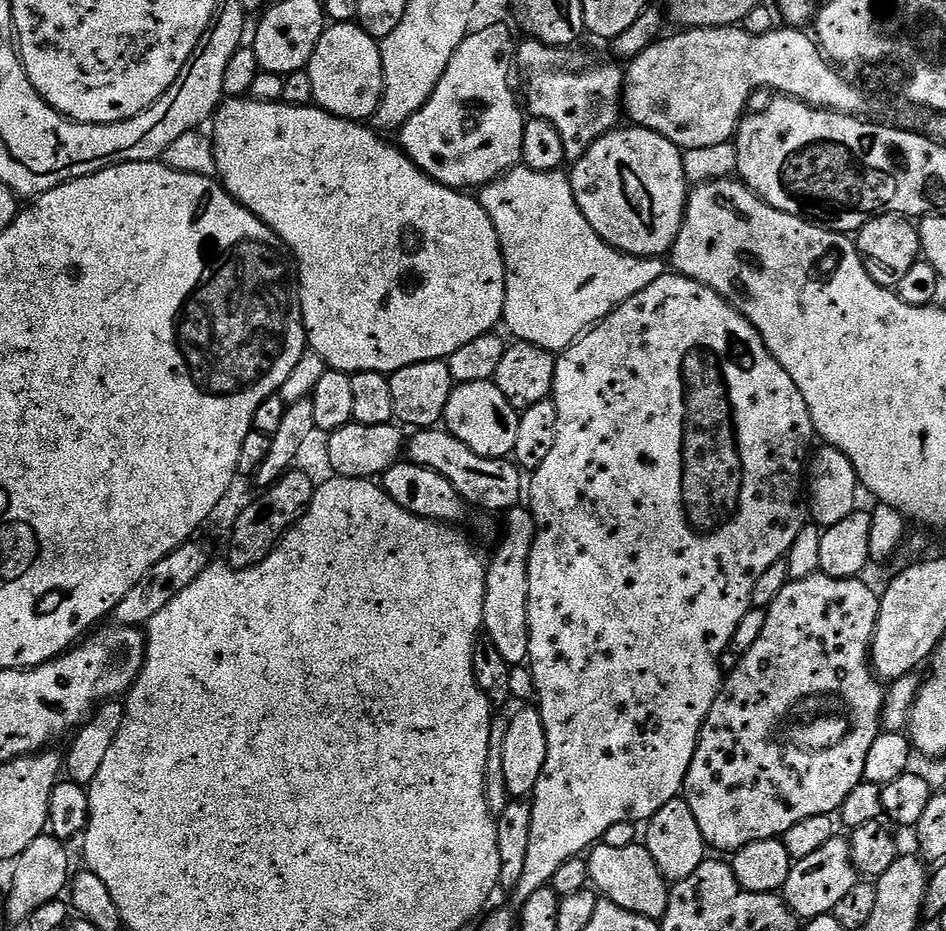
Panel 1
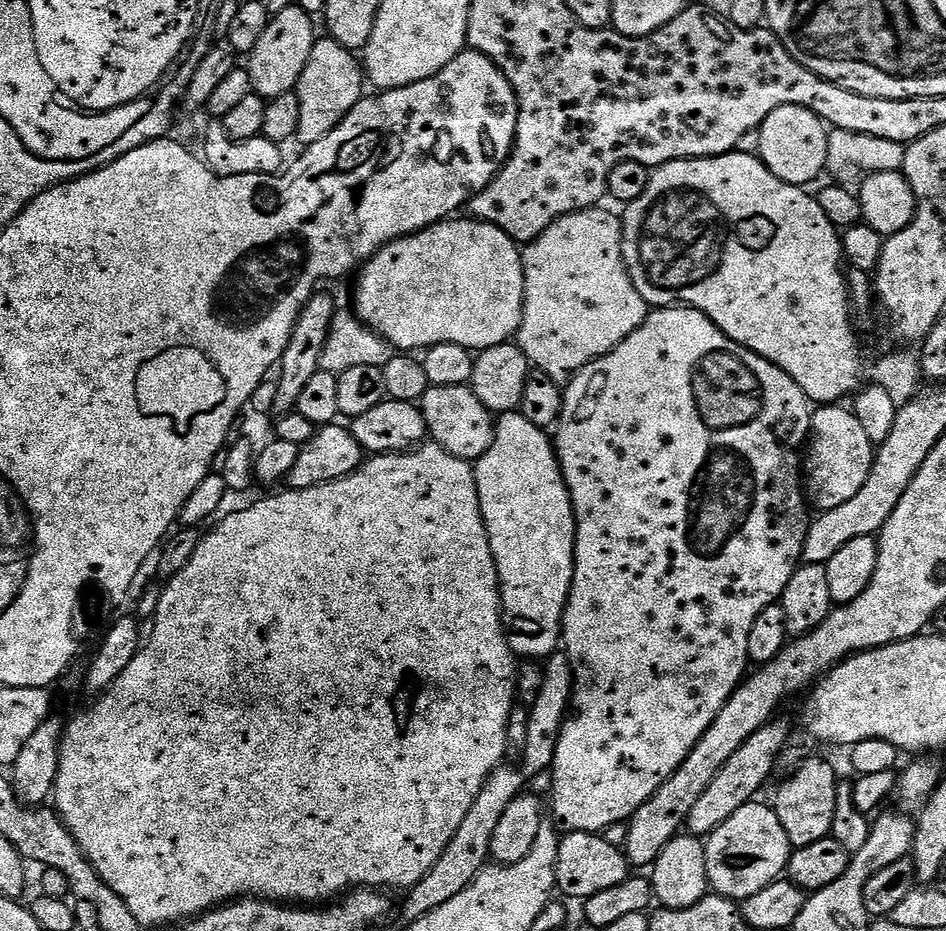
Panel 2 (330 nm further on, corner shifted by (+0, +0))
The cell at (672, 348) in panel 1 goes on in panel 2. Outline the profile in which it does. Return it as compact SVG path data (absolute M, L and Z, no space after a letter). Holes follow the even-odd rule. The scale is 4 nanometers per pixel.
M673 306L673 307L670 307L670 308L658 308L658 309L655 309L655 310L652 310L652 311L649 311L649 314L648 314L648 316L647 316L647 317L646 317L646 319L644 319L644 324L643 324L643 325L642 325L642 326L638 326L638 330L634 330L634 334L630 334L630 338L626 338L626 339L625 339L625 340L623 340L623 342L622 342L622 343L621 343L621 344L619 344L619 345L618 345L618 346L614 346L614 350L610 350L610 354L606 354L606 355L605 355L605 356L603 356L603 357L602 357L602 358L598 358L598 359L597 359L597 360L595 360L595 361L594 361L594 362L590 362L590 363L589 363L589 364L588 364L588 365L586 365L586 366L585 366L585 368L584 368L584 369L582 369L582 370L581 370L581 371L580 371L580 373L578 373L578 375L577 375L577 376L574 376L574 377L572 377L572 379L571 379L571 380L569 380L569 381L567 381L567 384L566 384L566 387L565 387L565 388L564 388L564 409L563 409L563 410L562 410L562 414L561 414L561 415L560 415L560 422L559 422L559 425L558 425L558 427L557 427L557 428L556 428L556 429L555 429L555 432L554 432L554 443L555 443L555 446L556 446L556 456L557 456L557 457L558 457L558 458L559 458L559 459L560 459L560 469L561 469L561 470L562 470L562 474L563 474L563 475L564 475L564 481L565 481L565 482L566 482L566 486L567 486L567 487L568 487L568 489L569 489L569 490L570 490L570 494L571 494L571 495L572 495L572 505L573 505L573 506L574 506L574 510L575 510L575 511L576 511L576 565L575 565L575 566L574 566L574 582L573 582L573 583L572 583L572 589L571 589L571 590L570 590L570 594L569 594L569 595L568 595L568 605L567 605L567 606L566 606L566 610L565 610L565 611L564 611L564 626L563 626L563 629L562 629L562 644L563 644L563 647L564 647L564 648L565 648L565 649L566 649L566 651L567 651L567 653L568 653L568 660L569 660L569 661L570 661L570 663L572 663L572 679L573 679L573 681L574 681L574 687L573 687L573 689L572 689L572 707L571 707L571 712L570 712L570 715L569 715L569 717L568 717L568 719L567 719L567 720L565 720L565 721L564 721L564 729L563 729L563 730L562 730L562 734L561 734L561 735L560 735L560 738L559 738L559 740L558 740L558 750L557 750L557 751L556 751L556 753L555 753L555 754L554 754L554 762L553 762L553 763L552 763L552 767L551 767L551 769L550 769L550 777L551 777L551 776L552 776L552 808L551 808L551 804L550 804L550 812L551 812L551 815L552 815L552 812L553 812L553 814L554 814L554 815L556 815L556 820L557 820L557 822L558 822L558 823L560 823L560 824L561 824L561 826L562 826L562 827L564 827L564 830L567 830L567 831L568 831L568 832L595 832L595 833L597 833L597 834L600 834L600 833L603 833L603 831L604 831L604 829L605 829L605 828L608 828L608 827L610 827L610 826L614 826L614 824L615 824L615 823L622 823L622 822L624 822L624 821L629 821L629 820L631 820L631 819L632 819L632 816L633 816L633 814L634 814L634 813L636 813L636 811L637 811L637 810L638 810L638 809L639 809L639 808L641 808L641 806L642 806L642 805L643 805L643 804L645 804L645 802L647 802L647 801L648 801L648 800L649 800L649 798L650 798L650 797L651 797L651 796L653 796L653 794L655 794L655 792L656 792L656 791L657 791L657 790L659 790L659 788L660 788L660 787L661 787L661 786L662 786L662 785L663 785L663 784L664 784L664 783L666 783L666 782L667 782L667 780L668 780L668 779L669 779L669 778L670 778L670 777L672 777L672 775L674 775L674 774L675 774L675 773L676 773L676 771L677 771L677 770L678 770L678 766L682 766L682 762L686 762L686 758L687 758L687 757L688 757L688 755L689 755L689 754L691 754L691 752L692 752L692 751L693 751L693 750L694 750L694 746L695 746L695 745L696 745L696 744L697 744L697 743L698 743L698 741L699 741L699 740L701 740L701 739L702 739L702 737L703 737L703 736L704 736L704 735L705 735L705 734L706 734L706 730L710 730L710 726L711 726L711 725L712 725L712 723L713 723L713 722L714 722L714 718L718 718L718 714L719 714L719 713L720 713L720 711L721 711L721 710L722 710L722 706L726 706L726 702L727 702L727 701L728 701L728 699L730 699L730 697L731 697L731 696L732 696L732 695L733 695L733 694L734 694L734 690L735 690L735 689L736 689L736 688L739 688L739 687L740 687L740 685L741 685L741 683L742 683L742 681L743 681L743 680L744 680L744 679L745 679L745 676L746 676L746 673L747 673L747 672L748 672L748 671L749 671L749 668L750 668L750 661L749 661L749 659L748 659L748 647L749 647L749 646L750 646L750 626L754 626L754 618L758 618L758 614L762 614L762 610L763 610L763 609L764 609L764 608L765 608L765 607L766 607L766 606L770 606L770 605L771 605L771 604L775 604L775 603L777 603L777 601L779 601L779 599L780 599L780 596L781 596L781 594L783 594L783 593L784 593L784 591L785 591L785 590L786 590L786 586L787 586L787 585L788 585L788 583L789 583L789 582L790 582L790 578L791 578L791 577L792 577L792 575L793 575L793 574L795 574L795 572L796 572L796 570L797 570L797 567L798 567L798 565L799 565L799 564L800 564L800 563L801 563L801 560L802 560L802 557L803 557L803 554L804 554L804 543L805 543L805 542L806 542L806 534L807 534L807 533L808 533L808 526L809 526L809 523L810 523L810 515L809 515L809 516L808 516L808 512L809 512L809 513L810 513L810 508L809 508L809 505L808 505L808 504L807 504L807 503L806 503L806 488L805 488L805 485L804 485L804 484L803 484L803 483L802 483L802 456L801 456L801 452L802 452L802 449L803 449L803 448L804 448L804 447L805 447L805 444L806 444L806 441L807 441L807 439L808 439L808 437L809 437L809 435L810 435L810 433L811 433L811 431L812 431L812 413L813 413L813 411L814 411L814 408L813 408L813 405L812 405L812 404L811 404L811 403L810 403L810 401L809 401L809 398L808 398L808 396L807 396L807 395L806 395L806 393L804 393L804 391L802 391L802 389L800 389L800 387L799 387L799 386L797 386L797 385L796 385L796 383L795 383L795 382L794 382L794 378L790 378L790 377L789 377L789 376L788 376L788 375L786 375L786 374L785 374L785 372L784 372L784 371L782 371L782 369L780 369L780 368L779 368L779 367L778 367L778 366L774 366L774 365L773 365L773 364L771 364L771 363L770 363L770 362L769 362L769 361L768 361L768 360L767 360L767 359L766 359L766 358L762 358L762 357L761 357L761 356L759 356L759 355L758 355L758 353L757 353L757 352L751 352L751 350L750 350L750 349L748 349L748 348L743 348L743 346L742 346L742 345L740 345L740 344L739 344L739 343L738 343L738 342L734 342L734 341L733 341L733 340L732 340L732 339L731 339L731 338L730 338L730 337L729 337L729 336L728 336L728 335L726 335L726 334L725 334L725 332L724 332L724 331L723 331L723 330L722 330L722 329L720 329L720 327L719 327L719 326L718 326L718 325L716 325L716 323L715 323L715 322L714 322L714 321L712 321L712 320L711 320L711 319L710 319L710 318L706 318L706 314L702 314L702 313L701 313L701 312L699 312L699 310L697 310L697 309L696 309L696 308L686 308L686 307L683 307L683 306Z

